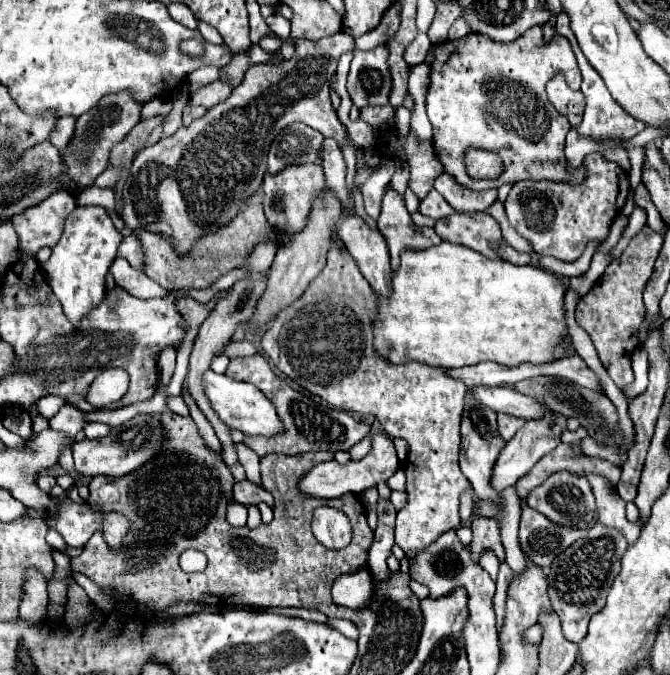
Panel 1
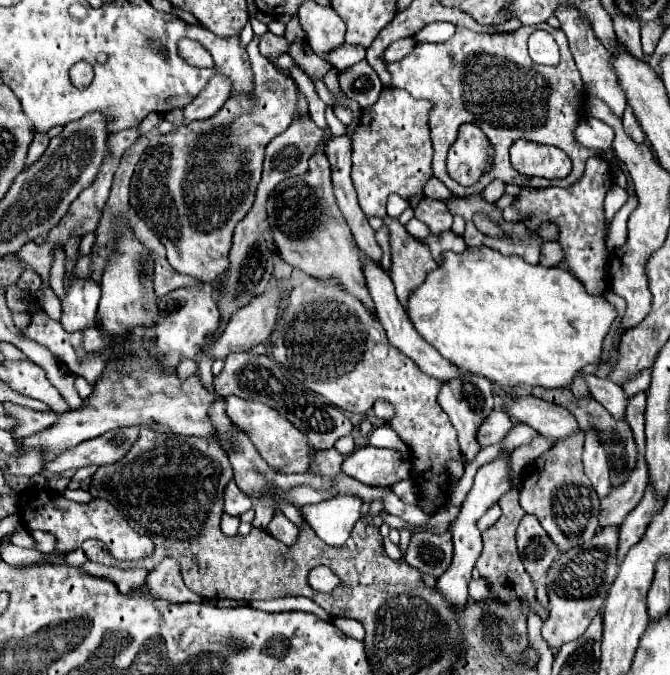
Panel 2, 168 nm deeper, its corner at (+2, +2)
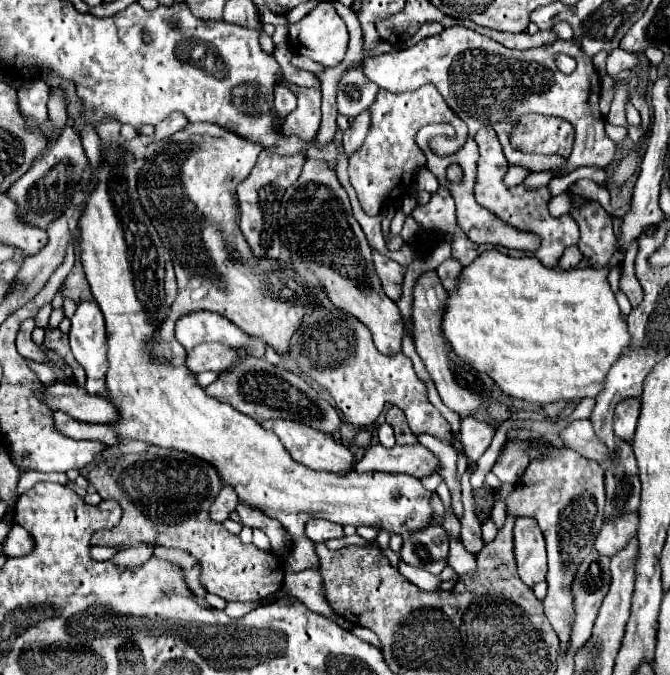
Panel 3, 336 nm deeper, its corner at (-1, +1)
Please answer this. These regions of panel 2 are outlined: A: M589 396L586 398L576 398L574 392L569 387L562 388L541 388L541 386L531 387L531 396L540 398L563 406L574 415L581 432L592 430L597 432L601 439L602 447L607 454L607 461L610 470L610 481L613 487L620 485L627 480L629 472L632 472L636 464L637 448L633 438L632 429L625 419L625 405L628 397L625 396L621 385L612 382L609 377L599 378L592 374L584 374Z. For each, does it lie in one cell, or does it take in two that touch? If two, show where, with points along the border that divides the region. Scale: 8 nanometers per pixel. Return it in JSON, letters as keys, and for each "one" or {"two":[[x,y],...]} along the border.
{"A":{"two":[[589,396],[593,397],[615,417],[624,419]]}}

